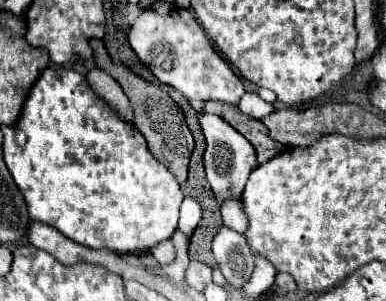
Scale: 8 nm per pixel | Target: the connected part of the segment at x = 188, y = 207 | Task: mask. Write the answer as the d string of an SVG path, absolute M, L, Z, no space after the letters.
M185 197L181 203L181 217L179 217L179 225L177 229L185 235L193 235L193 231L197 229L201 221L201 205L197 199L193 197Z

